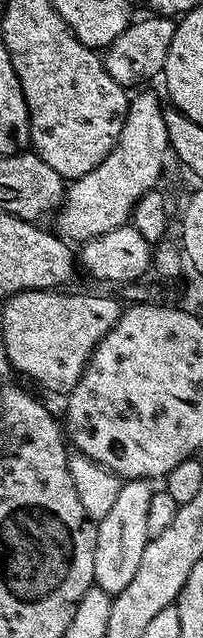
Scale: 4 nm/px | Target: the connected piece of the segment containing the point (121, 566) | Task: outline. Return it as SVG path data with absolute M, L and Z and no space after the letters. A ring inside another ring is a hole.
M145 479L123 482L112 509L108 509L108 517L97 520L94 586L108 596L113 597L128 589L132 577L136 577L136 569L140 569L140 557L144 557L144 549L151 538L146 528L146 517L155 490L155 484Z

